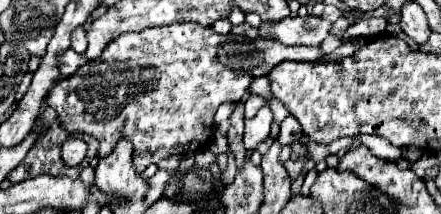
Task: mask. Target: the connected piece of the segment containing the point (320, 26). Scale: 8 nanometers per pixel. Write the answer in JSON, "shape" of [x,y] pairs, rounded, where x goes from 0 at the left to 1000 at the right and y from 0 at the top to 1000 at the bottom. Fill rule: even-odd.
{"shape":[[[667,75],[630,103],[594,103],[585,150],[599,178],[626,178],[644,206],[726,206],[748,159],[753,103],[726,75]]]}

